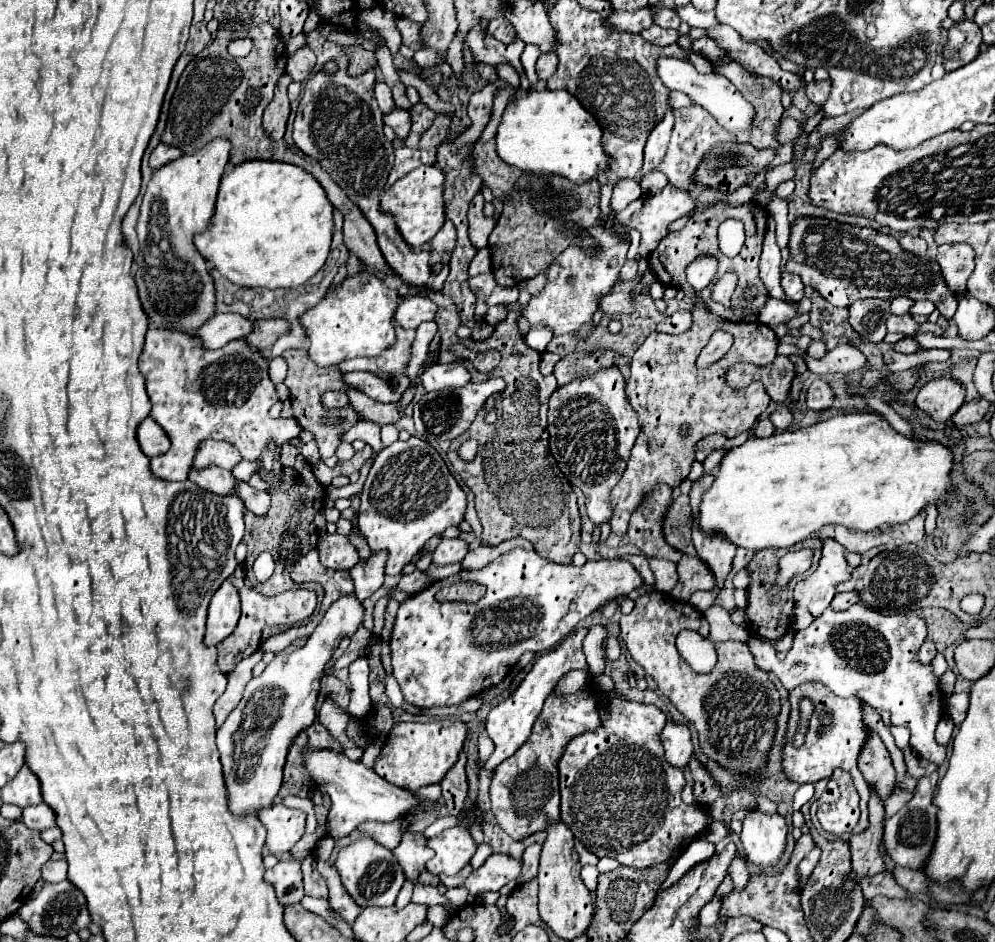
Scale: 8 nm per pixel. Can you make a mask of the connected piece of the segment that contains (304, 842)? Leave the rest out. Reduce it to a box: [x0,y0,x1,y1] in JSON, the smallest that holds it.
[291,828,325,860]

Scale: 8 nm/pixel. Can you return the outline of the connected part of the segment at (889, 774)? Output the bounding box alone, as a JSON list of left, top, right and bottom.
[859,732,895,802]

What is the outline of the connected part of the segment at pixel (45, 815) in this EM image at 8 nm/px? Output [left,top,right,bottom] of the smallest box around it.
[21,802,57,832]

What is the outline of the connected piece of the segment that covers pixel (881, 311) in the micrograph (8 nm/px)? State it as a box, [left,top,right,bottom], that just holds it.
[849,300,891,342]

